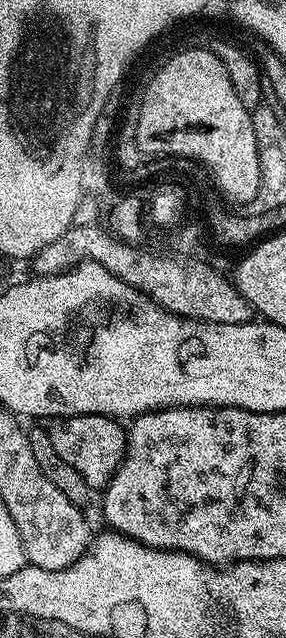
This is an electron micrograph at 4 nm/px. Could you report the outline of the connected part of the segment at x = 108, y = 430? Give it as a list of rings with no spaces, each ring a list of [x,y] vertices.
[[[84,413],[81,417],[65,417],[55,422],[50,432],[54,451],[86,479],[88,488],[93,491],[103,490],[108,481],[116,474],[116,468],[124,457],[124,449],[128,445],[126,429],[119,420],[104,417],[100,413]]]

